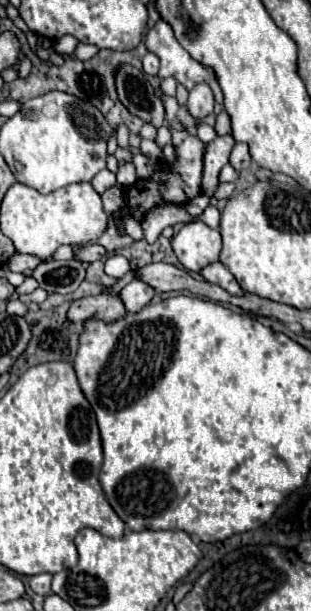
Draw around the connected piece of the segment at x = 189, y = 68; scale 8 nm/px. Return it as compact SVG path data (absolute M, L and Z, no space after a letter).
M159 19L145 37L145 45L151 53L155 53L161 59L161 69L159 69L159 77L175 77L181 85L185 85L187 89L193 89L197 83L209 83L213 93L215 93L215 101L223 103L223 93L221 87L215 79L213 69L203 67L199 61L191 59L191 55L179 45L179 41L175 39L171 25L165 23L163 19Z

